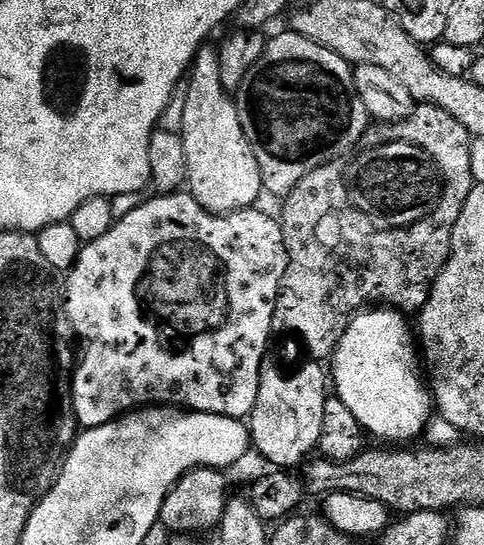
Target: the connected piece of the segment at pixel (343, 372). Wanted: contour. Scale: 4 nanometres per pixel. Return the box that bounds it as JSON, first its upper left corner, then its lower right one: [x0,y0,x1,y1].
[332,306,432,441]

